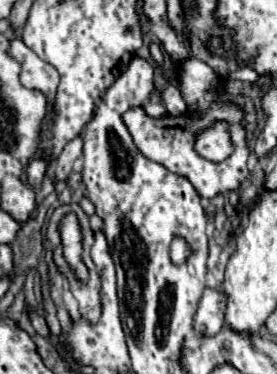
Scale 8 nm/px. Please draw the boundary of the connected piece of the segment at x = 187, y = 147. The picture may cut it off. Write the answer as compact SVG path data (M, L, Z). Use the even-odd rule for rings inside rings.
M215 99L215 103L211 103L211 107L205 113L193 113L187 111L187 115L181 117L149 117L141 107L131 107L129 111L125 111L121 115L123 123L127 125L137 149L151 161L161 163L165 169L169 169L171 173L177 173L185 179L189 179L189 183L195 187L195 191L201 197L215 197L219 193L225 191L235 191L239 189L239 185L249 177L249 169L247 169L247 157L249 157L249 149L247 149L247 141L245 141L245 119L243 119L243 109L233 103L233 101L221 101ZM223 119L229 123L231 127L231 139L235 143L235 151L231 157L227 157L221 163L211 163L207 159L203 159L201 155L195 153L193 149L193 135L201 129L205 129L207 125L211 125L213 121Z

